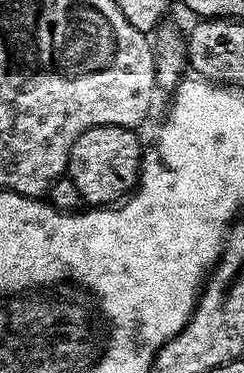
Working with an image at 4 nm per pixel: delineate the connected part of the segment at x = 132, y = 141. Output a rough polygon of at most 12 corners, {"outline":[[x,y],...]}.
{"outline":[[126,126],[90,128],[67,177],[92,208],[119,204],[140,180],[142,145]]}

